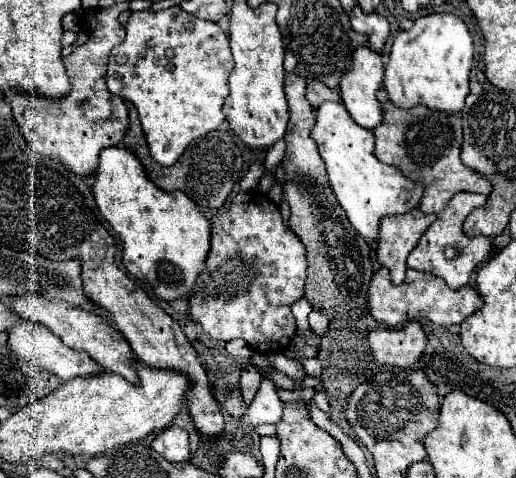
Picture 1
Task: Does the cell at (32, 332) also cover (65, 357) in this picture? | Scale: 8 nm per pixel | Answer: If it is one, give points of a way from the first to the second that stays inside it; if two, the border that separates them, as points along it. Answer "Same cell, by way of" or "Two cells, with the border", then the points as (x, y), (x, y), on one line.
Same cell, by way of (47, 351)

